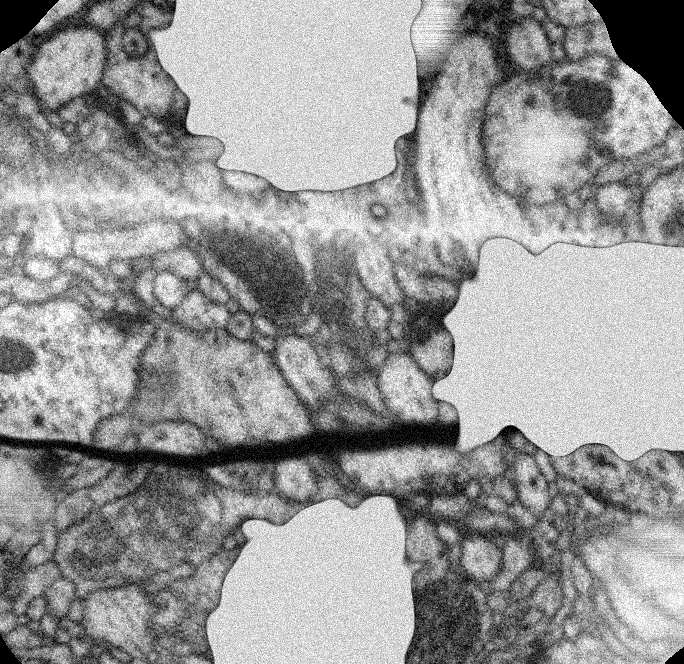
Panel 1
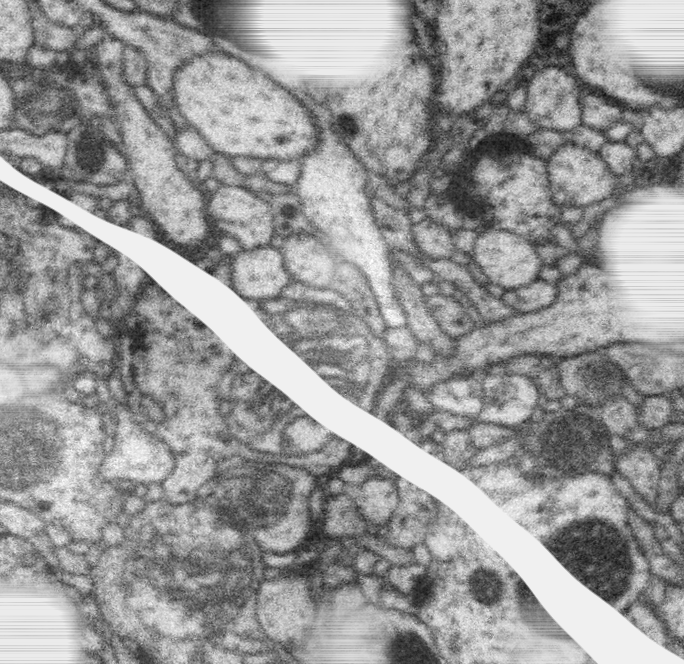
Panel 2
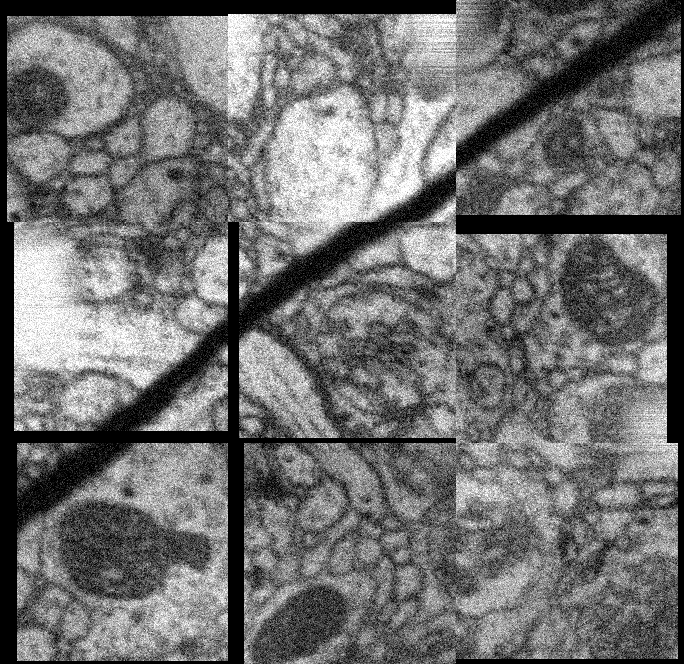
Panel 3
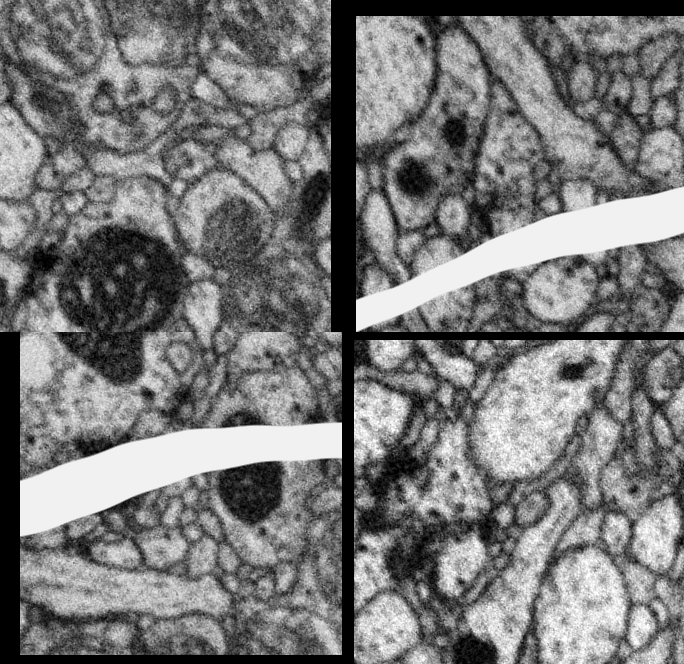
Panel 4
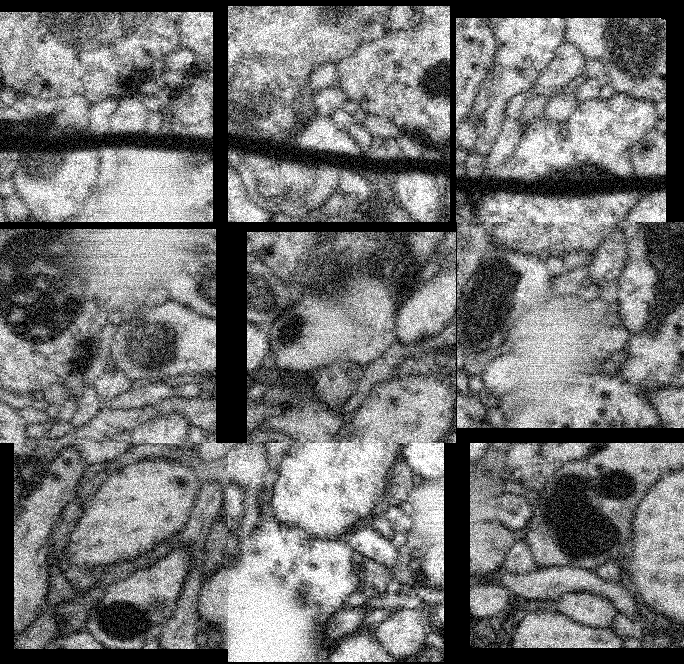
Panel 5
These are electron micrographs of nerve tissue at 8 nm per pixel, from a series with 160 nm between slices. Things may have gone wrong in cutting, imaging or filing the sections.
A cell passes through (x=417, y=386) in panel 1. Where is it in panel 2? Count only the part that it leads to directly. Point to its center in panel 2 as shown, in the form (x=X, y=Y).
(x=260, y=273)

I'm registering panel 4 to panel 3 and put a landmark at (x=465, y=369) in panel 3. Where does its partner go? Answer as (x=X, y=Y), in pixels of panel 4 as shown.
(x=113, y=121)

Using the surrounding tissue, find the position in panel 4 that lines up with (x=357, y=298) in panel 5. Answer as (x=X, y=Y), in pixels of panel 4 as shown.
(x=23, y=11)

